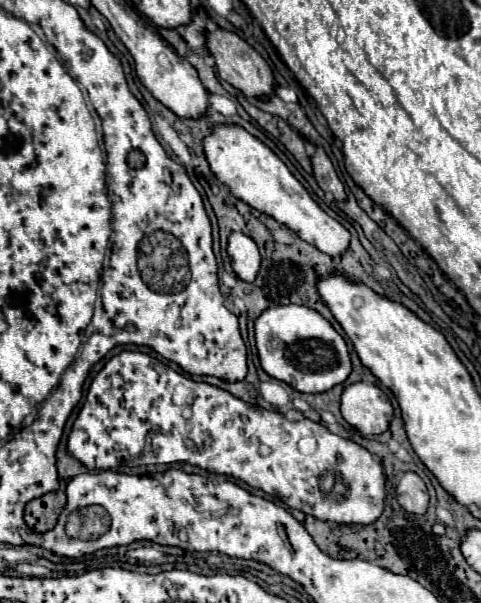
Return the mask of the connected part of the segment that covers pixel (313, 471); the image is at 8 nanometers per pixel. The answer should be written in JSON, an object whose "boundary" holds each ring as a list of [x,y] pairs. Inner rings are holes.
{"boundary":[[[123,351],[115,355],[93,379],[85,403],[73,423],[73,431],[67,441],[67,451],[85,463],[89,469],[113,469],[119,461],[127,465],[147,465],[147,463],[191,463],[201,469],[233,475],[251,487],[263,489],[269,495],[279,497],[287,507],[299,509],[307,515],[313,515],[321,521],[335,523],[373,523],[381,511],[385,501],[385,475],[379,459],[371,455],[361,445],[343,439],[335,433],[329,433],[323,425],[313,423],[309,419],[301,419],[297,423],[287,421],[277,411],[265,411],[261,407],[253,407],[225,395],[225,391],[217,391],[207,383],[197,383],[193,379],[183,377],[171,367],[155,361],[153,357],[139,351]],[[177,385],[187,385],[189,389],[205,389],[201,391],[197,419],[193,419],[193,395],[189,395],[189,405],[177,407],[173,403],[173,389]]]}

